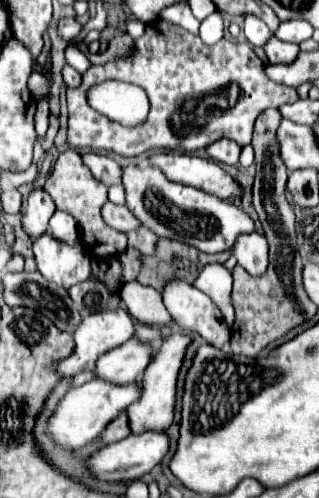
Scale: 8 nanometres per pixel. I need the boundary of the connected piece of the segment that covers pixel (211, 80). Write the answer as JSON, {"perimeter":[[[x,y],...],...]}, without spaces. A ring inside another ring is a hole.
{"perimeter":[[[157,19],[157,21],[153,21],[153,23],[147,23],[143,37],[135,39],[135,51],[133,51],[131,57],[127,57],[127,59],[117,59],[117,61],[109,61],[109,63],[105,63],[105,65],[91,65],[91,67],[81,75],[79,87],[69,87],[69,89],[67,89],[67,109],[69,109],[69,131],[67,131],[67,135],[69,135],[69,145],[71,145],[71,147],[87,147],[87,149],[107,149],[107,151],[115,151],[115,153],[119,153],[119,155],[123,155],[123,157],[135,157],[135,155],[141,155],[141,153],[151,151],[151,149],[167,149],[167,151],[179,151],[179,153],[181,153],[181,151],[183,151],[183,153],[193,153],[193,151],[197,151],[197,149],[205,149],[207,145],[211,145],[213,141],[223,139],[223,137],[233,139],[235,143],[239,143],[241,147],[245,147],[245,145],[251,143],[253,125],[255,125],[255,119],[257,119],[259,113],[263,113],[263,111],[269,109],[269,107],[275,107],[275,109],[277,109],[277,107],[281,107],[283,103],[293,103],[293,101],[297,101],[297,91],[291,89],[291,87],[283,87],[283,85],[271,83],[271,81],[267,79],[267,75],[263,75],[263,65],[265,65],[265,63],[261,61],[261,57],[259,57],[247,43],[233,43],[233,41],[223,39],[223,41],[219,41],[215,47],[207,47],[207,45],[199,39],[199,35],[189,33],[189,31],[185,31],[185,29],[179,27],[179,25],[173,25],[173,23],[163,21],[163,19]],[[103,79],[119,79],[119,81],[127,81],[127,83],[133,83],[133,85],[139,85],[139,87],[145,89],[145,93],[147,93],[147,97],[149,97],[149,115],[147,115],[147,119],[143,121],[143,125],[123,127],[123,125],[119,125],[117,121],[111,121],[109,117],[99,115],[97,111],[93,111],[93,109],[89,107],[89,103],[87,103],[87,91],[89,91],[91,83],[101,83]],[[233,85],[239,89],[237,101],[231,101],[231,95],[229,95],[229,89],[231,89]]]}

